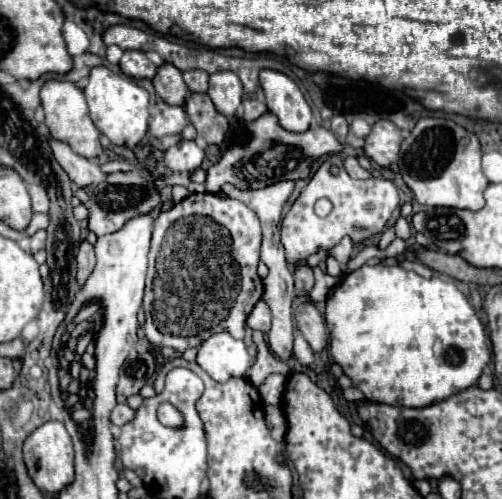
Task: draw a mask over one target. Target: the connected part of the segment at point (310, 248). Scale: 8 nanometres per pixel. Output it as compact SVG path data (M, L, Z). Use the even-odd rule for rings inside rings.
M331 155L317 169L317 173L311 177L307 187L301 191L301 195L295 199L295 203L283 217L281 243L285 247L286 259L291 265L307 261L309 255L317 253L319 249L331 249L345 235L349 235L355 245L361 245L363 241L379 235L397 209L399 197L393 181L383 177L351 179L343 167L343 159L339 155ZM323 197L333 203L333 209L327 217L319 217L313 211L315 201Z

